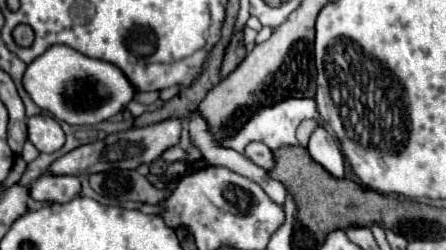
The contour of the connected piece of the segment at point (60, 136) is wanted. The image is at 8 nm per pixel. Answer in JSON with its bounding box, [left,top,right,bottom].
[27,115,65,153]

